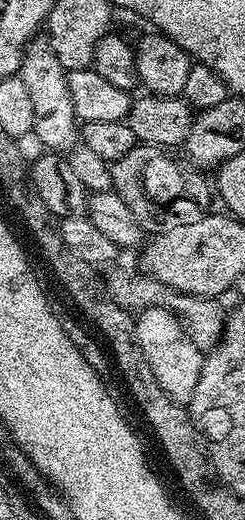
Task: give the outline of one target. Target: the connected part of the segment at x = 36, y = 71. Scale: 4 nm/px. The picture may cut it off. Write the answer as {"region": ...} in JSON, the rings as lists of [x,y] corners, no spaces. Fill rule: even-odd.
{"region":[[[39,35],[26,46],[22,54],[20,76],[28,87],[28,99],[32,99],[34,112],[33,136],[47,150],[63,155],[69,154],[80,141],[80,122],[74,113],[72,95],[68,91],[68,70],[56,59],[56,51],[50,49],[50,38]]]}

